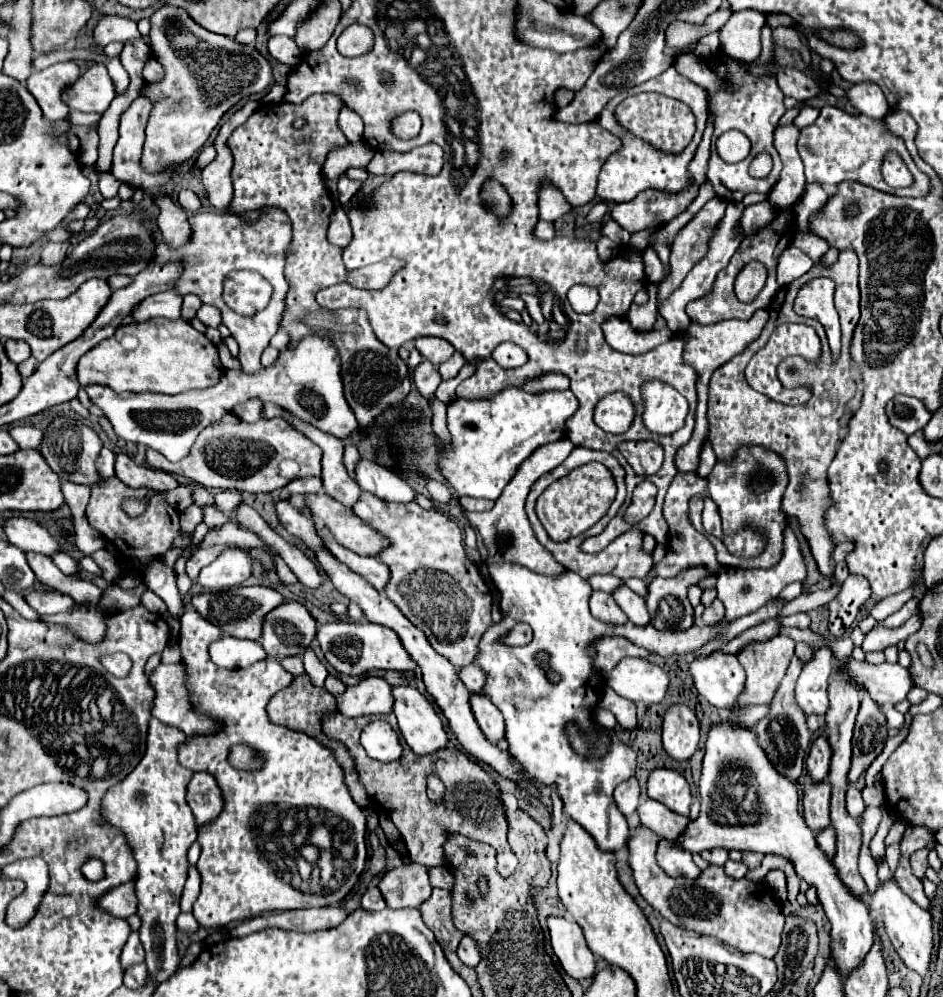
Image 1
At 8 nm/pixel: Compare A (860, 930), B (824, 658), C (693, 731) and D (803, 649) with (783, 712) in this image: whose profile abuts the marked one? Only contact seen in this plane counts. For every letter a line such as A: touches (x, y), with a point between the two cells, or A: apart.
A: touches (769, 761)
B: touches (793, 695)
C: apart
D: touches (799, 661)

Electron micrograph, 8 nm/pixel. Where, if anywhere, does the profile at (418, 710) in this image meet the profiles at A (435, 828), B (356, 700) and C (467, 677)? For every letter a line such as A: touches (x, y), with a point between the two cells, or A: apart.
A: touches (423, 754)
B: touches (392, 698)
C: apart

